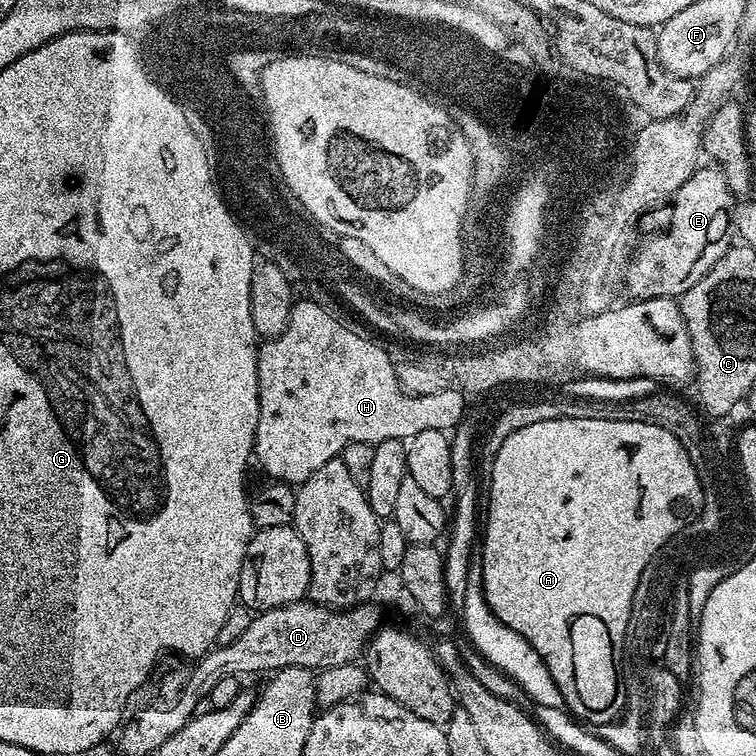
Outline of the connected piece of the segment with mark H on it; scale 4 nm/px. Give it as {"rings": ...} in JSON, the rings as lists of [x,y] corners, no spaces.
{"rings":[[[293,303],[292,321],[286,330],[259,345],[260,410],[254,460],[268,475],[265,477],[273,481],[299,486],[314,474],[314,470],[322,470],[326,462],[337,459],[343,453],[340,451],[351,444],[375,446],[387,440],[407,442],[422,434],[422,430],[448,432],[465,419],[464,396],[458,389],[440,386],[434,394],[421,396],[404,391],[396,364],[388,357],[387,350],[370,337],[347,328],[335,315],[340,317],[323,303],[316,308],[300,308]]]}

